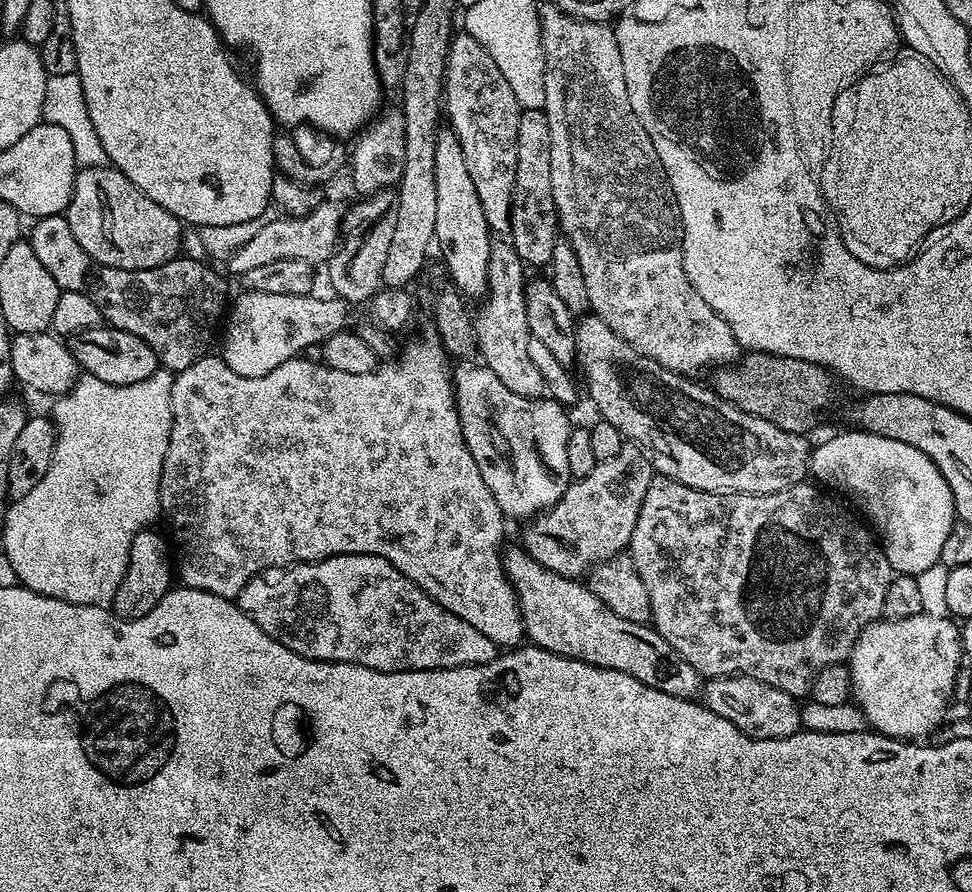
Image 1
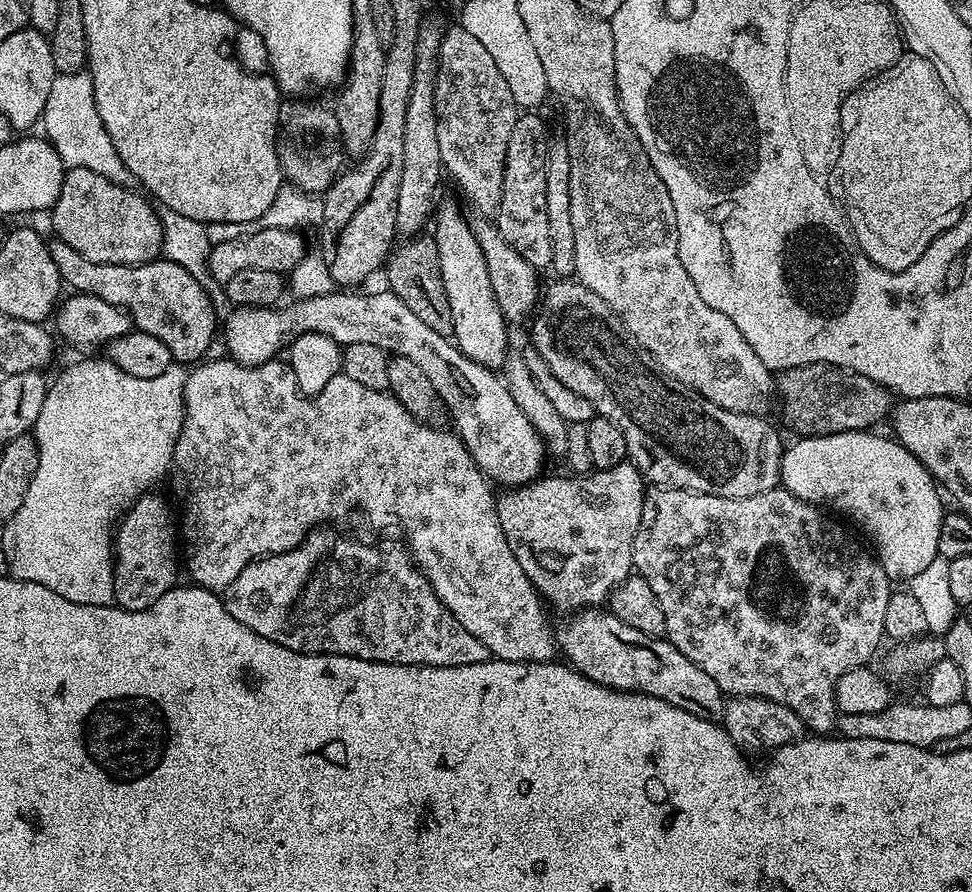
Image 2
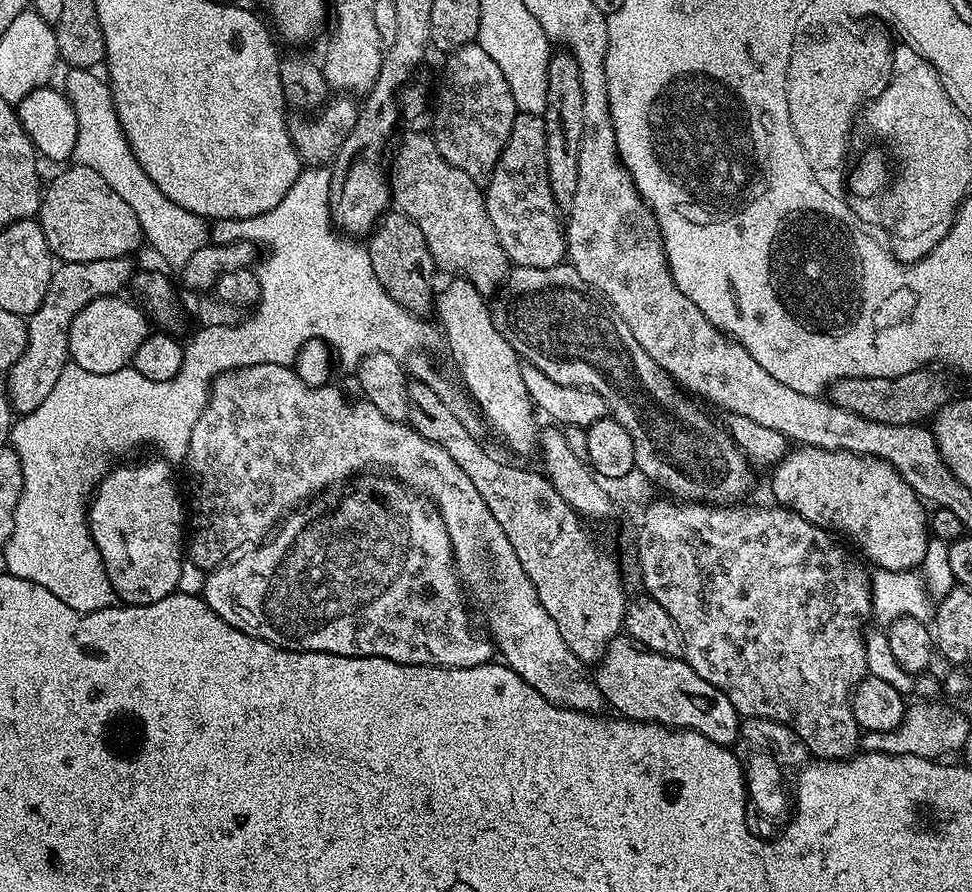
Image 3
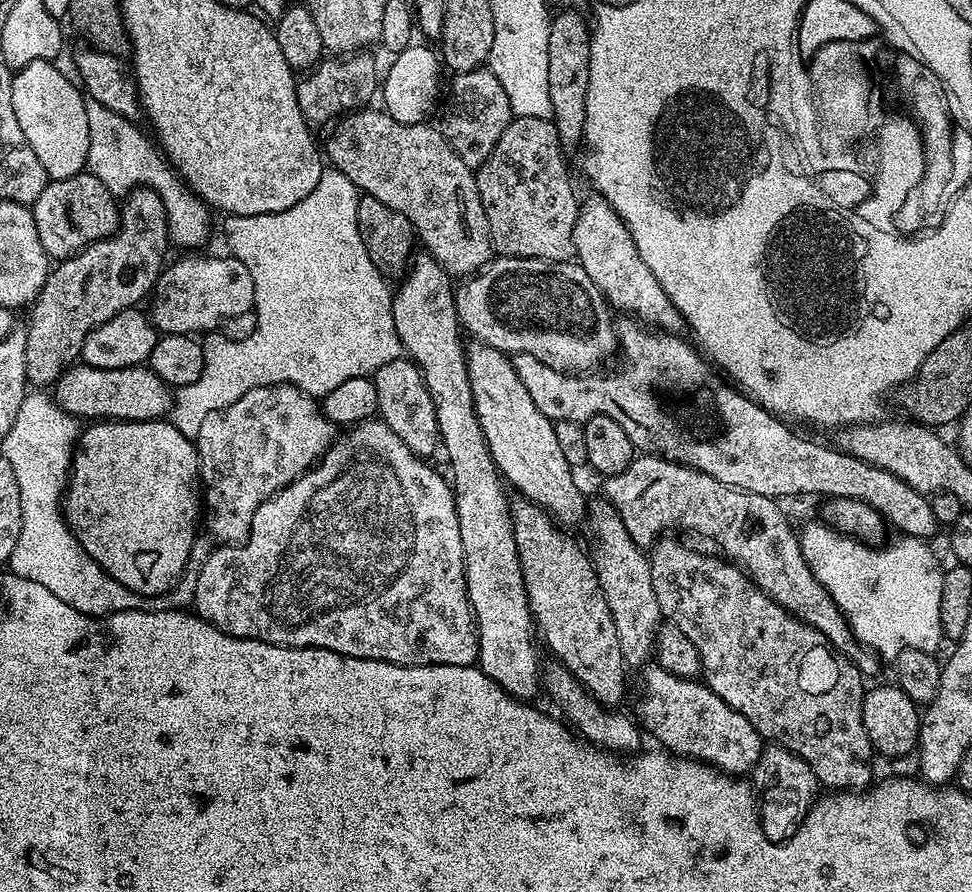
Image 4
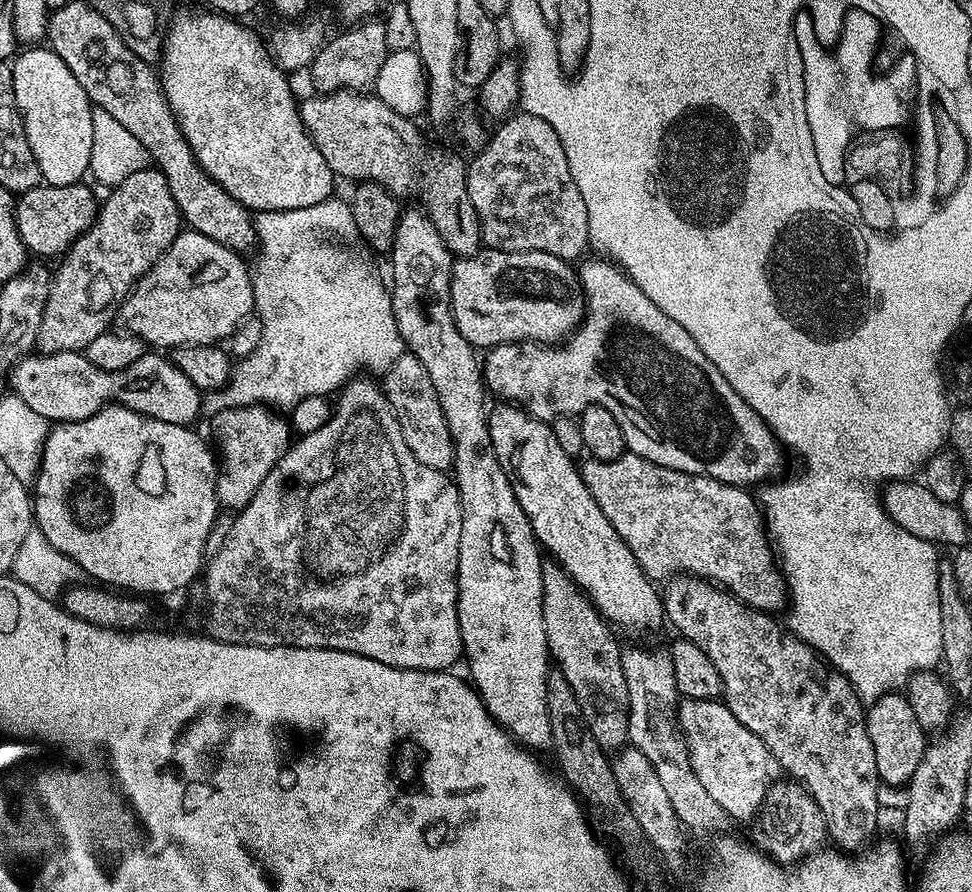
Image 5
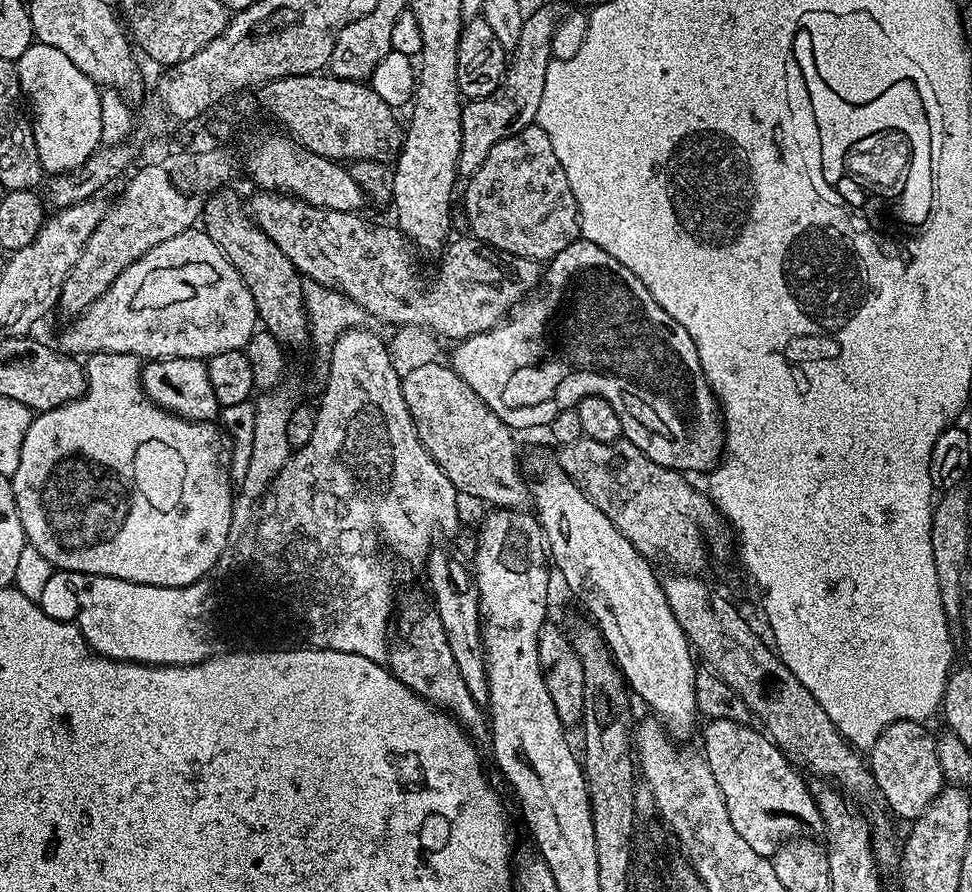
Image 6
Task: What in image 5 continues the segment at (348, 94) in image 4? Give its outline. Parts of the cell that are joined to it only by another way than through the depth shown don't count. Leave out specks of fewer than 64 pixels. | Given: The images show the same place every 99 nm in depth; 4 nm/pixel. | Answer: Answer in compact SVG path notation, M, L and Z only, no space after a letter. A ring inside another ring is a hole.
M369 18L343 30L333 40L331 37L311 62L312 84L317 93L375 89L378 70L382 70L382 62L386 62L389 53L383 19Z

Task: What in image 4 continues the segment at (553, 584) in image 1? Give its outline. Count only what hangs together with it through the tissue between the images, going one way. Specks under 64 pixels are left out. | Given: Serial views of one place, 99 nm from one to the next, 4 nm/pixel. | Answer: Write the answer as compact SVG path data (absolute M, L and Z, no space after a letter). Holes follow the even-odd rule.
M659 666L645 667L643 672L638 724L660 743L657 745L673 754L702 760L722 772L751 773L760 757L762 737L748 719L722 702L722 698L699 679L675 676Z

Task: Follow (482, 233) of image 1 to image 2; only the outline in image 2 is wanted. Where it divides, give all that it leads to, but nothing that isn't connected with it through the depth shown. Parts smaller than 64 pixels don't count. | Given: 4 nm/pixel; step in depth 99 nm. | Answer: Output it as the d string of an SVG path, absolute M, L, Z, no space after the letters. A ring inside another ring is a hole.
M437 207L434 224L435 220L438 266L442 270L442 286L450 302L451 339L462 350L462 354L466 354L466 358L491 370L499 369L510 355L510 324L498 306L498 298L494 298L494 286L490 286L490 272L486 270L486 260L482 258L482 246L478 246L478 238L470 220L460 213L458 207Z

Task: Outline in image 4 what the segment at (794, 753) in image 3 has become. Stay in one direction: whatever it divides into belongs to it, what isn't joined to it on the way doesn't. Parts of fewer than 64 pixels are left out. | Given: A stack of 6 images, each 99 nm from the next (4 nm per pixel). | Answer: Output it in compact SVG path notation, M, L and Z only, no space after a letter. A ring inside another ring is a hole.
M772 742L761 747L760 757L750 773L750 779L756 783L760 829L768 840L783 844L800 829L800 823L804 821L817 799L818 781L814 770L810 770L810 766L801 756L783 748L781 744Z

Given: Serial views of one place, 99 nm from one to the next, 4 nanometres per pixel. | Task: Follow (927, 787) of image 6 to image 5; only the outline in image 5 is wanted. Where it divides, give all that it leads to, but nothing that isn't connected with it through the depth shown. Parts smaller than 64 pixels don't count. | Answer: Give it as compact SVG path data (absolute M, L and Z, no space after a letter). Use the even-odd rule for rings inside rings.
M889 693L881 700L875 700L867 709L866 719L870 742L874 742L875 761L878 762L878 774L885 785L907 785L922 762L926 747L926 733L918 726L918 717L914 715L914 706L910 706L907 695Z

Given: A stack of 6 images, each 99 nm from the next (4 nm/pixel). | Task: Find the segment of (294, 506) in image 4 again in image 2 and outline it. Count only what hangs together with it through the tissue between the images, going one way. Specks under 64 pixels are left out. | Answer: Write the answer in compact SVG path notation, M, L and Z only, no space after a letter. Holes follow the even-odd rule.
M321 526L308 533L304 541L296 548L286 550L277 556L265 556L263 560L256 560L230 586L224 589L222 599L226 610L242 622L242 626L250 626L254 634L262 634L262 638L270 638L270 642L278 642L295 652L314 652L322 656L357 656L363 660L373 660L383 664L421 664L422 666L438 666L439 668L449 668L450 666L470 666L471 664L481 664L490 658L490 653L454 614L438 598L430 586L430 582L421 574L419 568L412 563L411 555L407 551L392 548L375 548L372 544L359 544L356 540L351 540L348 536L339 536L335 532L335 527Z

